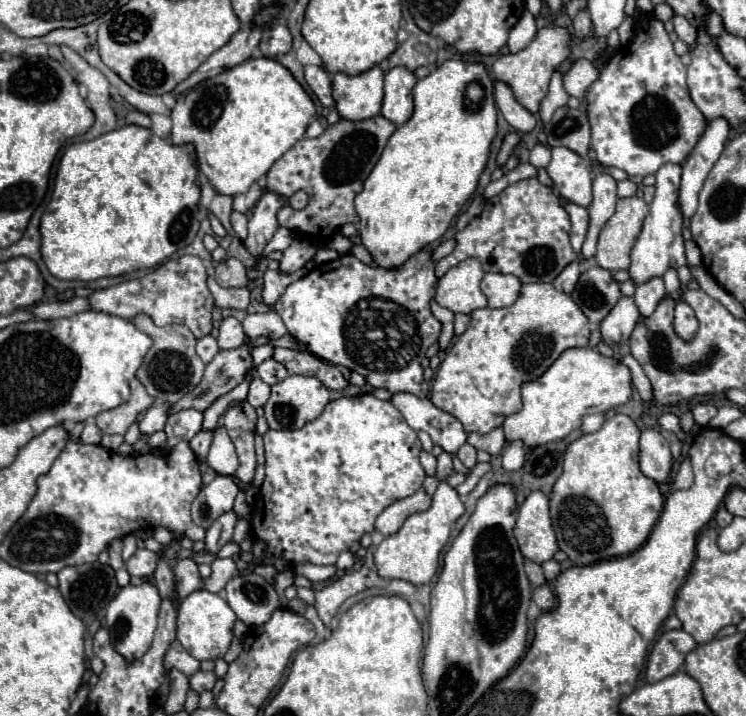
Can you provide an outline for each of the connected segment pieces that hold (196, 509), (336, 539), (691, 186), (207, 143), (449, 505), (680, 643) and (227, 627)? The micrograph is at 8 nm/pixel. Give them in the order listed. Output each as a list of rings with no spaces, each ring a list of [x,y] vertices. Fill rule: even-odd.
[[[218,475],[210,485],[206,485],[194,499],[192,503],[192,521],[198,527],[208,529],[210,523],[222,511],[230,511],[234,503],[234,495],[238,493],[238,485],[234,485],[232,477],[222,477]]]
[[[360,395],[360,397],[340,397],[336,401],[330,401],[326,405],[326,409],[322,411],[322,415],[310,423],[306,423],[302,429],[294,429],[294,431],[276,431],[270,429],[268,433],[264,433],[264,447],[266,447],[266,479],[260,487],[260,499],[256,501],[256,507],[252,511],[252,535],[258,541],[266,543],[266,553],[268,555],[278,555],[282,559],[286,559],[292,565],[300,565],[300,563],[314,563],[314,565],[334,565],[338,559],[340,551],[350,549],[350,545],[358,539],[362,539],[364,533],[372,533],[374,531],[374,521],[376,517],[394,501],[404,499],[412,493],[416,493],[424,479],[426,473],[418,461],[418,455],[422,451],[422,443],[416,435],[416,431],[406,423],[406,419],[402,417],[402,413],[390,403],[390,401],[380,401],[374,395]]]
[[[716,117],[706,123],[706,129],[702,137],[698,139],[696,147],[688,155],[688,159],[682,165],[682,183],[680,183],[680,195],[678,203],[684,217],[693,217],[699,203],[699,193],[702,183],[708,175],[708,171],[718,161],[724,143],[728,139],[730,125],[724,117]]]
[[[260,57],[246,59],[244,63],[222,71],[216,77],[204,79],[196,87],[184,91],[172,109],[172,141],[194,143],[198,169],[210,179],[212,187],[222,195],[246,193],[252,183],[256,183],[268,169],[296,143],[304,137],[316,107],[304,87],[294,79],[294,75],[276,59]]]
[[[440,481],[432,497],[432,505],[422,513],[410,515],[396,535],[390,535],[380,543],[380,547],[374,553],[374,563],[378,567],[378,573],[384,579],[404,579],[414,585],[428,583],[438,571],[440,551],[448,543],[450,529],[462,513],[464,513],[464,505],[456,489],[450,487],[446,481]]]
[[[682,629],[662,633],[648,657],[646,681],[656,683],[658,679],[674,675],[674,671],[678,671],[680,665],[684,663],[686,653],[690,653],[694,647],[696,647],[694,639],[686,635]]]
[[[198,589],[190,593],[180,605],[178,621],[176,621],[176,639],[198,661],[218,659],[218,657],[224,657],[224,653],[230,647],[234,621],[236,621],[236,615],[222,595],[210,593],[206,589]]]

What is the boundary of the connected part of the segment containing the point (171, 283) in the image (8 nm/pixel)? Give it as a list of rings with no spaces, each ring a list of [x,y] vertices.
[[[184,255],[178,259],[168,259],[148,275],[132,281],[118,283],[114,287],[94,291],[88,299],[92,309],[104,311],[116,317],[134,319],[138,313],[144,313],[152,317],[152,321],[162,327],[170,323],[182,323],[186,325],[196,339],[208,335],[212,331],[212,309],[214,309],[214,297],[206,287],[206,269],[202,259]]]

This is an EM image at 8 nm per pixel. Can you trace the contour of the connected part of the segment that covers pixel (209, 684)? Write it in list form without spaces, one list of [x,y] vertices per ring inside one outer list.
[[[196,671],[192,677],[190,677],[190,689],[196,691],[196,693],[204,693],[204,691],[210,691],[216,683],[216,675],[214,673],[206,673],[206,671]]]

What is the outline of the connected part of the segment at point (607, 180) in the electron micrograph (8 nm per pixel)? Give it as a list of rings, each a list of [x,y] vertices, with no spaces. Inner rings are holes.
[[[598,173],[594,177],[594,199],[592,199],[590,207],[588,207],[590,227],[588,227],[584,247],[582,247],[584,257],[594,257],[598,233],[604,227],[604,223],[614,215],[616,201],[618,201],[616,179],[612,175],[608,175],[608,173]]]

